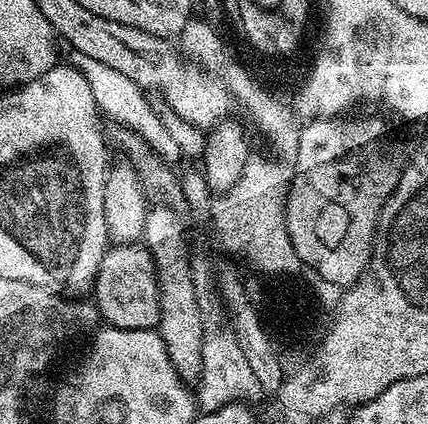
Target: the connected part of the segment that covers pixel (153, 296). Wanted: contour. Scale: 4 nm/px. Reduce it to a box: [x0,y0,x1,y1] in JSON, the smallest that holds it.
[92,241,160,329]

